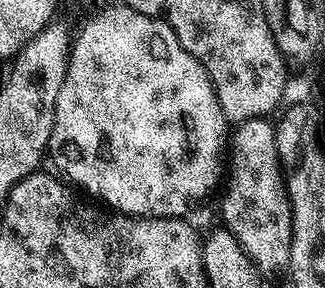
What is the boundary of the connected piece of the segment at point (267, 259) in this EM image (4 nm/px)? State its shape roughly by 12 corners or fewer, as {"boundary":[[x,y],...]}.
{"boundary":[[276,127],[231,130],[223,224],[261,270],[287,266]]}

